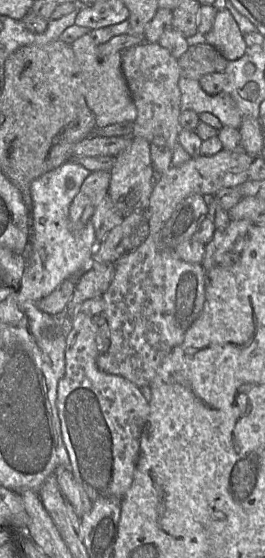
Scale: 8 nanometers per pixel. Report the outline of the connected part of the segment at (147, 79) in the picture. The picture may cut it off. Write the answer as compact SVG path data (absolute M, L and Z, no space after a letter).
M143 42L121 52L121 70L137 108L132 136L142 137L149 144L167 146L172 151L178 144L178 133L181 129L178 60L159 43Z

